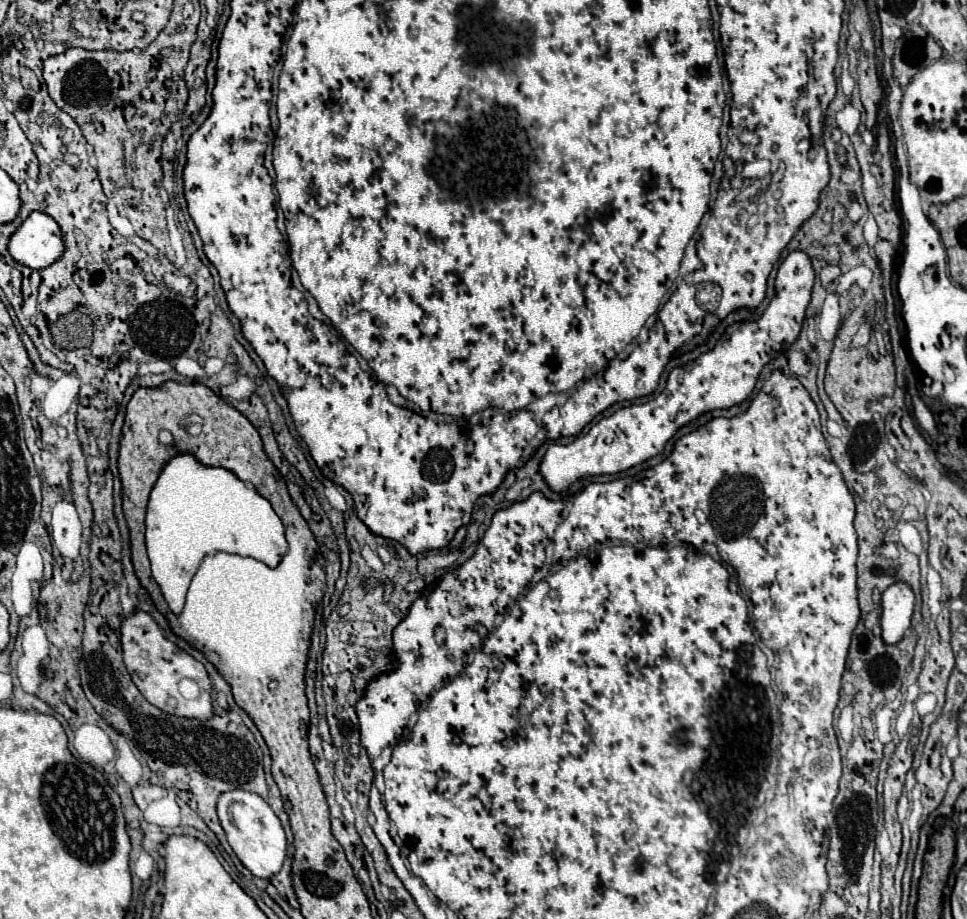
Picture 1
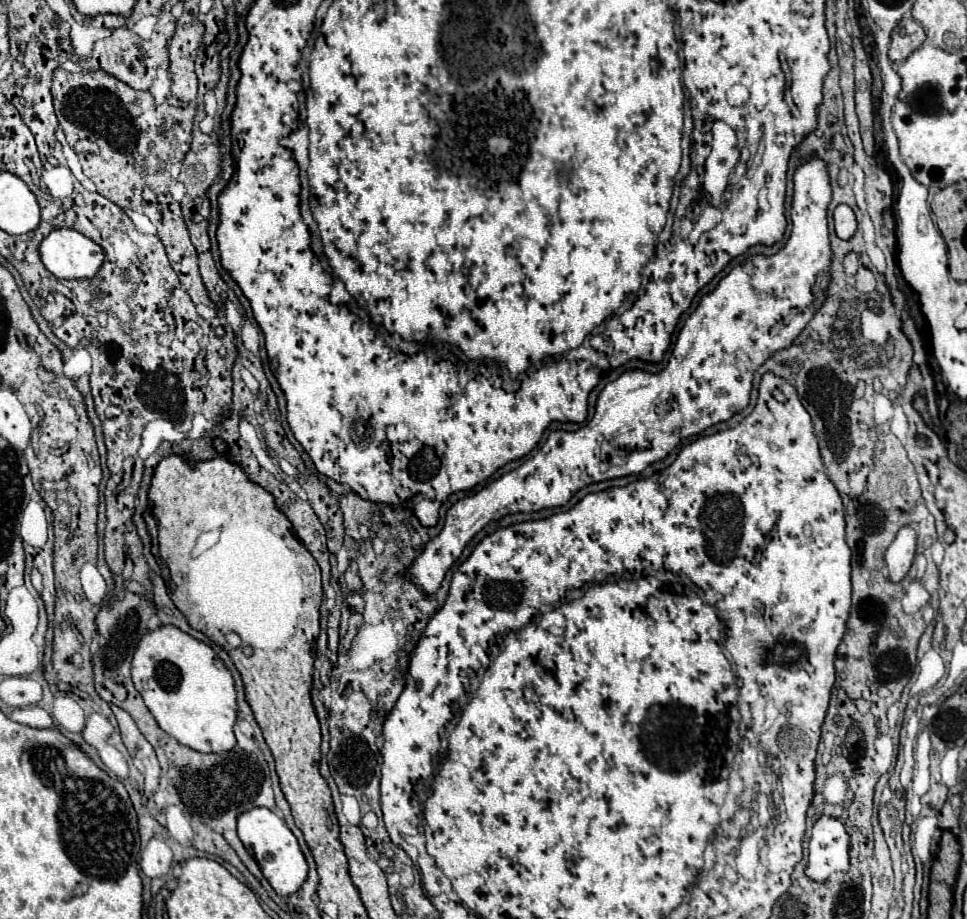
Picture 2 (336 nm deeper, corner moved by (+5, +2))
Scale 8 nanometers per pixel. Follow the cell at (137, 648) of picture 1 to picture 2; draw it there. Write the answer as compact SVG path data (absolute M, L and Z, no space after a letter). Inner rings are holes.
M172 625L150 631L134 653L132 681L158 725L180 745L200 753L222 753L234 747L234 677L210 645Z

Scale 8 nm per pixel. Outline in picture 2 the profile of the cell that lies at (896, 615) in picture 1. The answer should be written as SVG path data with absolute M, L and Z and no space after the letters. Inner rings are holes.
M906 525L896 533L896 539L886 549L886 565L890 569L890 581L902 581L916 555L916 531Z

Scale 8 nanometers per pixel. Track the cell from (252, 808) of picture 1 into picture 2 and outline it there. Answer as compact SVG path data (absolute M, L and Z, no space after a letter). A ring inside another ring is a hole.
M266 807L246 811L238 817L238 837L242 839L244 847L254 853L254 859L258 861L264 877L278 895L292 895L294 891L298 891L298 887L302 887L308 875L308 863L300 851L298 839L288 829L282 817Z

